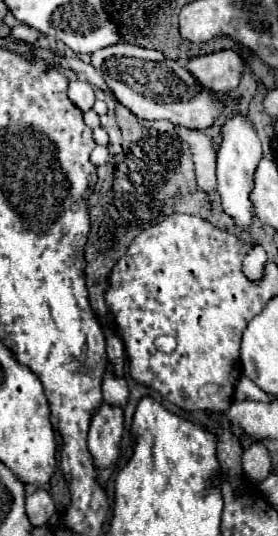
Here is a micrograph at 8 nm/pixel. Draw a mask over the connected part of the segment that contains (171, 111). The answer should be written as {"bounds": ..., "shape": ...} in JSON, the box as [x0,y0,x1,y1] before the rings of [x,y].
{"bounds":[91,43,227,129],"shape":[[[117,43],[95,51],[91,55],[91,65],[105,79],[115,99],[139,119],[165,119],[177,127],[205,129],[213,125],[217,113],[227,101],[227,97],[217,97],[205,91],[187,69],[179,67],[175,61],[167,59],[161,51],[155,49]]]}

